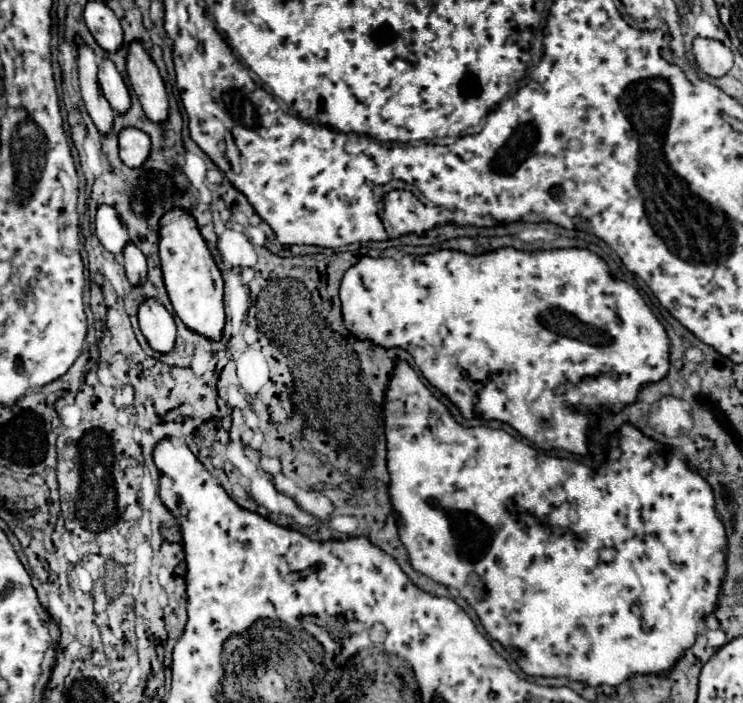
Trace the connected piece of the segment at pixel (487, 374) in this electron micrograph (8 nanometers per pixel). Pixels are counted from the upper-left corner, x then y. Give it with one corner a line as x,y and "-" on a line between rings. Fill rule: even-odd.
497,248
485,254
465,254
459,250
437,250
433,254
423,256
403,256
401,260
395,258
371,258
363,256
355,266
351,266
341,282
341,304
343,304
343,316
345,322
351,322
353,332
357,336
369,336
375,344
385,344
385,348
401,346
405,348
417,368
423,372
427,382
435,388
439,388
459,410
465,418
485,418
485,420
499,420
511,424
521,436
529,438
537,446
551,450
567,450
571,454
589,456
587,448
587,428
589,428
589,414
603,410
603,408
621,408
623,404
629,404
633,396
637,396
637,388
641,388
647,382
657,382
667,376
669,370
669,338
661,322
653,316
649,306
643,302
641,294
627,284
625,280
615,280
609,274
609,266
591,250
587,248
553,248
553,250
535,250
525,252
517,248
-
577,338
593,338
593,346
587,344
587,352
575,348
581,344
-
469,372
475,372
475,378
469,376

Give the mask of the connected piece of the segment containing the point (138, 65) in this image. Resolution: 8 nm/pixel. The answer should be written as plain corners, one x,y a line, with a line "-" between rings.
141,42
129,44
129,56
127,56
127,74
131,80
131,86
143,106
145,116
159,124
165,122
169,116
169,100
165,92
163,78
153,64
151,56
143,48

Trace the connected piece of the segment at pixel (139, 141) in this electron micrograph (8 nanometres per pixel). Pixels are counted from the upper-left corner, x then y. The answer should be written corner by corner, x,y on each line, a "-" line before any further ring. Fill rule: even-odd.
125,128
119,136
119,156
129,168
139,168
145,164
151,152
151,140
145,132
137,128

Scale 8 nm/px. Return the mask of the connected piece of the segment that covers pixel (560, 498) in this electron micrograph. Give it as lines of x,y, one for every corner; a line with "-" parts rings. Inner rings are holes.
395,360
395,368
389,376
385,390
385,440
387,440
387,470
389,470
389,498
397,512
399,540
407,548
411,566
445,588
455,588
477,612
487,634
497,640
519,664
519,668
529,676
567,676
569,680
583,682
587,686
619,686
633,674
659,674
667,676
679,658
695,644
697,626
709,614
717,610
721,582
725,580
725,558
727,558
727,536
721,518
715,512
715,498
709,482
695,472
687,458
681,458
673,450
661,446
653,438
647,438
639,428
623,424
613,436
619,446
607,448
607,460
593,468
569,458
551,458
537,452
533,446
515,440
509,432
489,426
465,428
455,422
443,404
439,406
433,392
423,384
417,372
407,360
-
573,503
579,512
579,522
571,524
567,518

